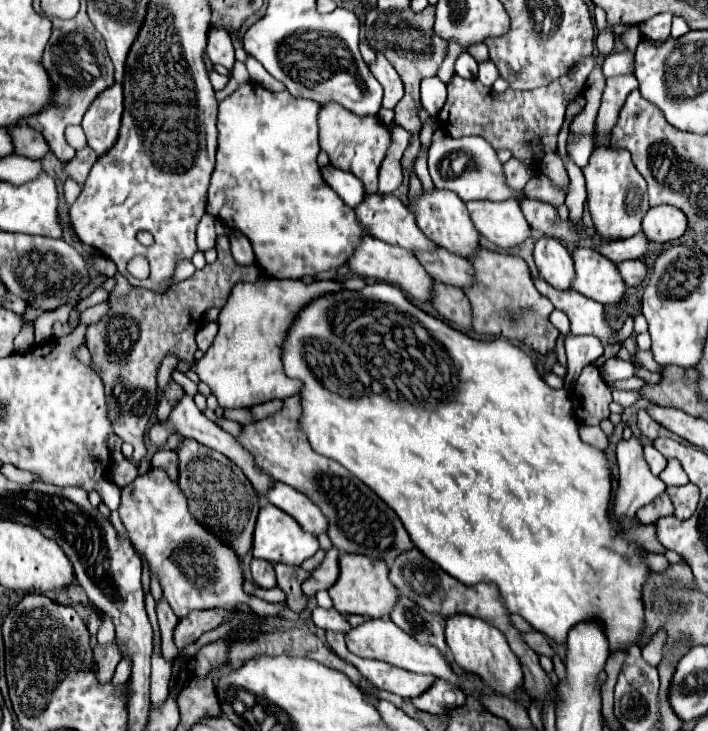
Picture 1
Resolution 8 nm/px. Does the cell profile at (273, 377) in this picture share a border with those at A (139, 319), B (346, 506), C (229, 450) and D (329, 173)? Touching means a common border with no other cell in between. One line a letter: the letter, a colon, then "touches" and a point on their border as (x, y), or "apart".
A: touches (238, 282)
B: touches (291, 395)
C: apart
D: apart

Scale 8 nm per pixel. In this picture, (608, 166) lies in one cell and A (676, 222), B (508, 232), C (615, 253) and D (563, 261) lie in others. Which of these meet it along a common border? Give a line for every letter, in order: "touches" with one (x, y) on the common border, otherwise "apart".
A: touches (643, 217)
B: apart
C: touches (624, 238)
D: apart

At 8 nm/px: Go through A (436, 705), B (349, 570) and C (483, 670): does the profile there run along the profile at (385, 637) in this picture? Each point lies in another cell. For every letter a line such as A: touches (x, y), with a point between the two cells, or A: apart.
A: touches (451, 682)
B: touches (377, 617)
C: touches (480, 678)

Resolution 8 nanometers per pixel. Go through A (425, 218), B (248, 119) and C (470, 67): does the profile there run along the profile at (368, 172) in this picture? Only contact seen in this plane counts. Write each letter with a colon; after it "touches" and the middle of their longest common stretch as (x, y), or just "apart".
A: apart
B: touches (317, 129)
C: apart

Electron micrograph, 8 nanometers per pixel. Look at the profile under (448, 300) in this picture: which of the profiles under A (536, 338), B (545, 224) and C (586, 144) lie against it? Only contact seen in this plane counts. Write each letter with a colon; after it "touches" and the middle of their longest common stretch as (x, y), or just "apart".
A: touches (471, 307)
B: apart
C: apart

